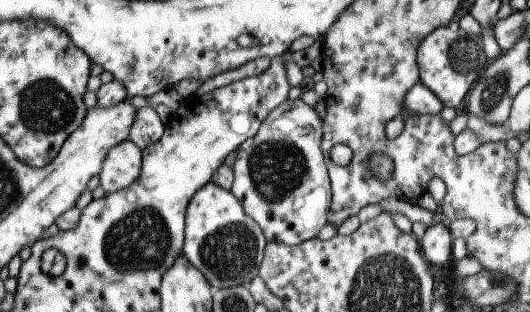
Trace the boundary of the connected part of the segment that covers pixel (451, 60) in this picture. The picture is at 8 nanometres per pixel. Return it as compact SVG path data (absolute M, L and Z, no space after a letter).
M453 25L434 29L419 42L416 49L418 81L436 95L443 106L456 110L487 63L481 50L481 35L473 37Z

